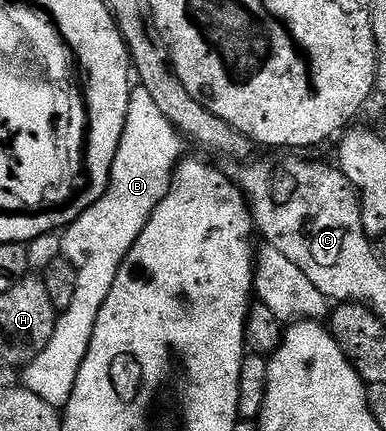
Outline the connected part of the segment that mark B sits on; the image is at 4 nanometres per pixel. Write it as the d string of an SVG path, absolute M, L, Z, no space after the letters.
M134 85L129 92L127 120L111 164L109 184L101 193L101 199L88 206L70 226L64 227L60 235L60 253L76 260L78 287L71 306L58 317L47 348L24 367L23 385L26 390L35 392L39 400L47 400L47 404L58 408L71 400L79 368L95 332L95 320L99 320L99 308L103 308L103 300L107 300L107 292L111 292L111 284L115 284L115 276L127 252L131 252L147 220L151 220L155 208L165 199L165 193L173 183L173 173L183 158L181 145L181 134L171 120L163 116L147 88Z

